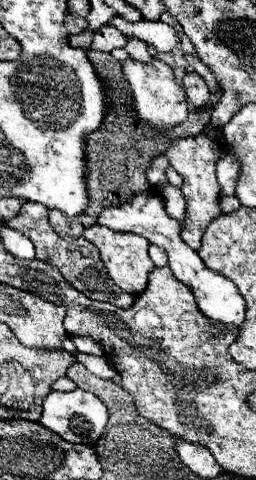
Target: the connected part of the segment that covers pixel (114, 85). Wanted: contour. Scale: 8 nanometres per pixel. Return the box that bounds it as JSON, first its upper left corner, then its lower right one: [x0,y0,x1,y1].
[50,49,220,241]

